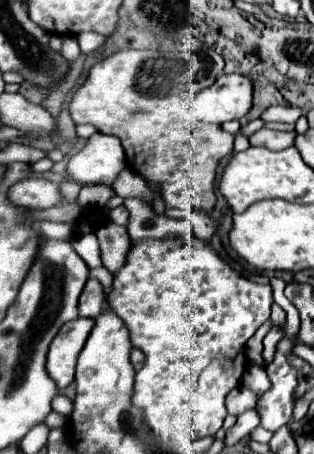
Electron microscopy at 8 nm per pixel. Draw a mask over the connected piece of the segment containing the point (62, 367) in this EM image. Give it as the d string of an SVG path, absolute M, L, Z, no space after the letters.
M76 319L66 323L58 335L54 337L50 351L48 351L48 361L46 361L46 371L62 391L66 385L74 381L74 367L76 359L86 343L94 327L92 319Z

